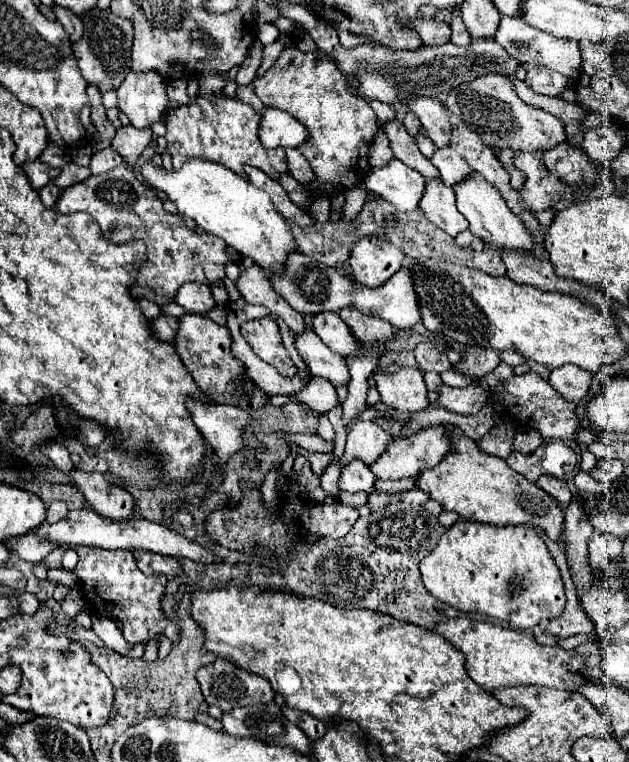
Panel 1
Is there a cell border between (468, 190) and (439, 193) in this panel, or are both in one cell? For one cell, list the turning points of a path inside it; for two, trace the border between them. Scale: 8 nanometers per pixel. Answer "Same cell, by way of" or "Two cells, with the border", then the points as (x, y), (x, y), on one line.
Two cells, with the border (453, 187), (456, 199), (456, 206), (458, 207), (458, 210), (462, 213), (462, 216), (464, 216), (464, 218), (468, 220), (468, 229)

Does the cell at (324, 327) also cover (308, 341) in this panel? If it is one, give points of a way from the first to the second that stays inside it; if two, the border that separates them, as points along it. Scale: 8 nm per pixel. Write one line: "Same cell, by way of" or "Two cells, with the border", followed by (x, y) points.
Two cells, with the border (313, 327), (316, 336), (332, 352), (344, 357)

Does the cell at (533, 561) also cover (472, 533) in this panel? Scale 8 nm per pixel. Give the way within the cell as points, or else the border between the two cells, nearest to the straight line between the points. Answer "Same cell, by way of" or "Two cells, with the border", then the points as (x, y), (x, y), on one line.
Same cell, by way of (528, 556), (473, 540)

